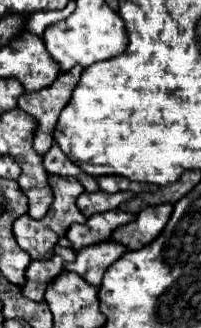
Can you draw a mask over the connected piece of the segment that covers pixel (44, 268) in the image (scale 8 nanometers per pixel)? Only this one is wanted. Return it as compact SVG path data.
M57 252L51 260L31 262L27 268L27 274L25 274L27 284L23 286L23 296L27 296L29 300L35 300L35 302L43 302L47 286L63 272L65 260L67 258Z

